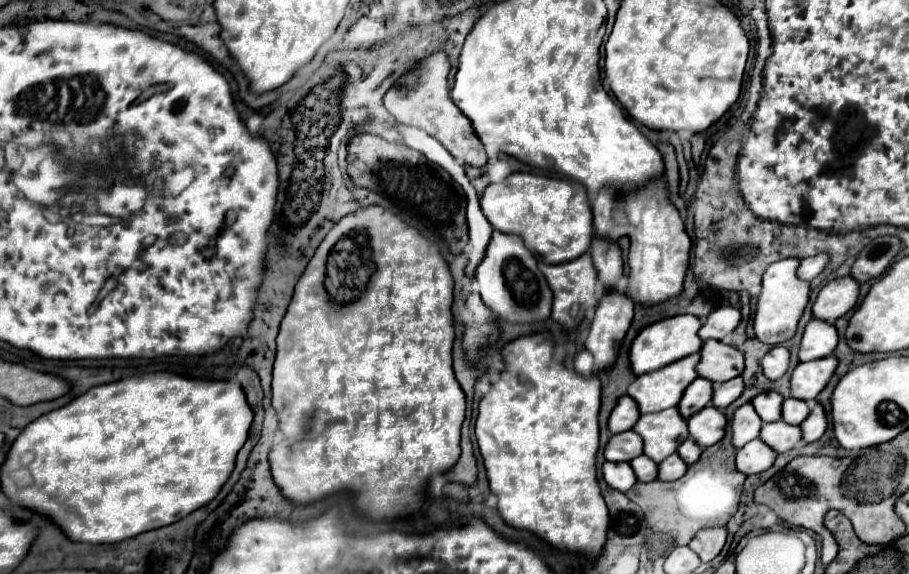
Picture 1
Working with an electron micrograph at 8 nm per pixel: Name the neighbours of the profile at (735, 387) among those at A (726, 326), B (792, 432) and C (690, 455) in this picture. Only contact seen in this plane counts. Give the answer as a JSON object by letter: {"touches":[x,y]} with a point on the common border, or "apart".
{"A":"apart","B":"apart","C":"apart"}

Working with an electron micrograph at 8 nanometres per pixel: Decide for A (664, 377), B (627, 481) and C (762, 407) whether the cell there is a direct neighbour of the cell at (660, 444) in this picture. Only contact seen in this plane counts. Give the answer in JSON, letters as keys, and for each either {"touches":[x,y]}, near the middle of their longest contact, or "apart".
{"A":{"touches":[658,411]},"B":"apart","C":"apart"}

